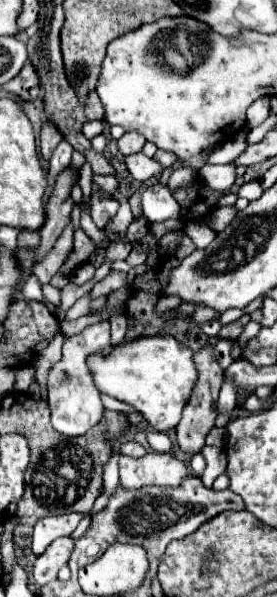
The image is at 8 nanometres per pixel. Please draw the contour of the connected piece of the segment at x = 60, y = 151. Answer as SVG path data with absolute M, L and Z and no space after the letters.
M60 141L58 147L54 149L52 153L52 159L50 159L50 169L48 169L48 187L46 187L46 193L42 197L42 203L48 203L50 195L52 195L52 185L56 183L56 177L60 175L60 171L64 171L64 167L70 165L72 161L72 147L68 141Z

